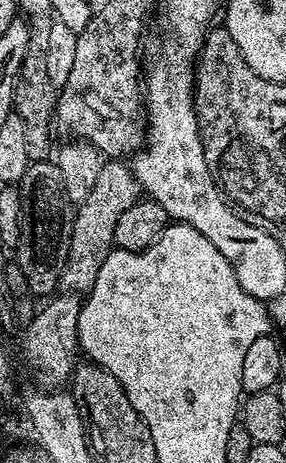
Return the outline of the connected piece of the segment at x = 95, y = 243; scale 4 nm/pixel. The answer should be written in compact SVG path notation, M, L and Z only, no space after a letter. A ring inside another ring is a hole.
M121 161L102 162L99 169L98 183L91 193L76 208L73 216L73 232L71 233L71 245L67 253L65 268L59 280L60 286L69 293L88 293L95 285L95 277L99 277L99 269L103 269L103 261L107 261L109 252L114 250L113 238L115 237L115 225L123 209L131 209L143 192L139 181L133 175L128 166Z

